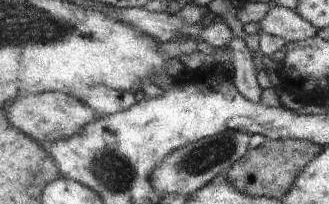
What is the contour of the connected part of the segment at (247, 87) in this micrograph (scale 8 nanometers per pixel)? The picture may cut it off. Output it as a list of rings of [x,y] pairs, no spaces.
[[[233,37],[229,43],[231,48],[229,58],[233,61],[234,76],[232,78],[233,84],[238,91],[245,95],[246,98],[260,97],[260,85],[256,81],[256,70],[254,63],[252,63],[252,54],[246,47],[244,39]]]

